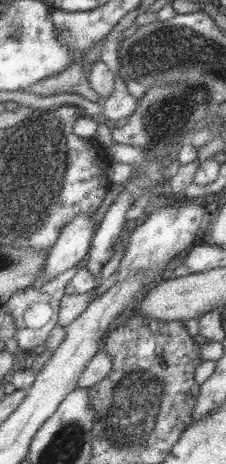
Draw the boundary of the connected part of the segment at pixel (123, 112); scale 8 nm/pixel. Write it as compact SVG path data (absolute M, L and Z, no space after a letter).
M116 71L113 80L114 91L110 96L101 99L101 111L104 115L104 121L110 120L111 124L119 123L128 118L137 106L136 99L126 91L126 83L124 83L119 71Z

